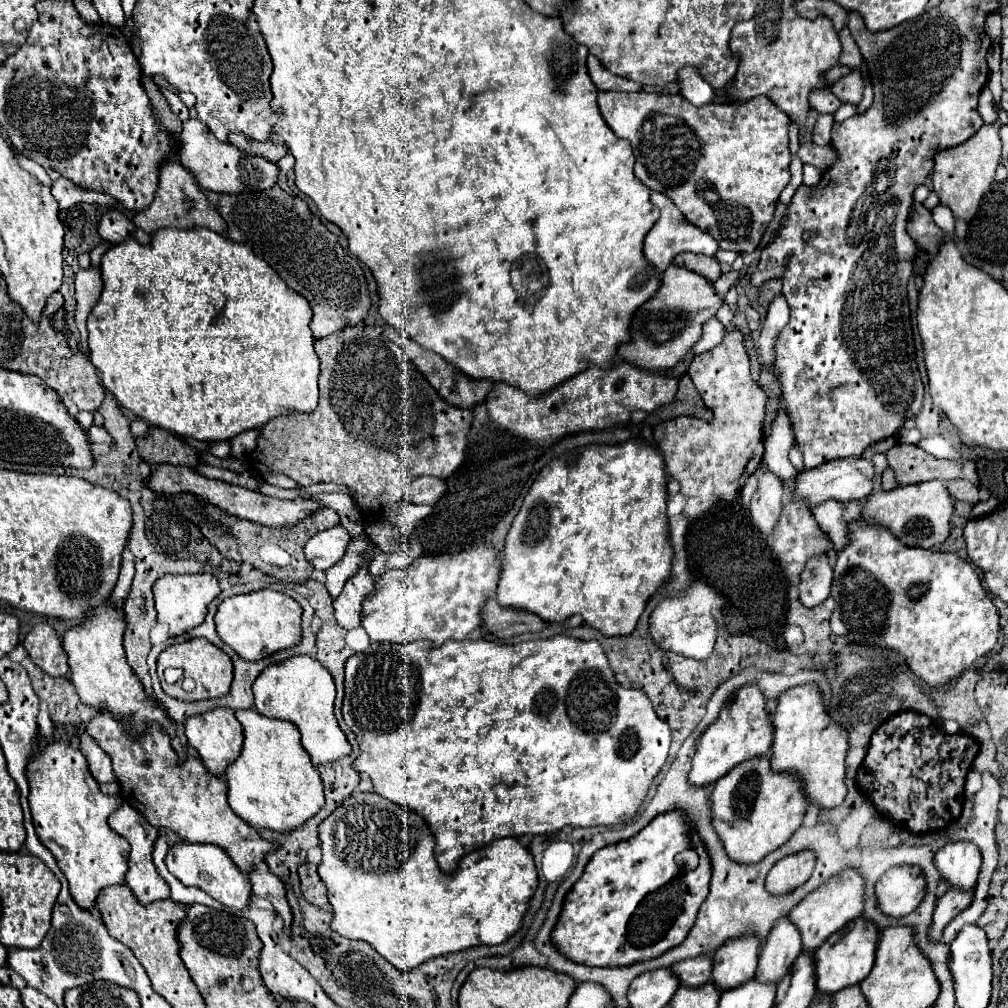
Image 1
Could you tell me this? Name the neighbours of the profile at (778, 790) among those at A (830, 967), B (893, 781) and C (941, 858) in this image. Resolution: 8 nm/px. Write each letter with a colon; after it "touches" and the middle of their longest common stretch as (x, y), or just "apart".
A: apart
B: apart
C: apart

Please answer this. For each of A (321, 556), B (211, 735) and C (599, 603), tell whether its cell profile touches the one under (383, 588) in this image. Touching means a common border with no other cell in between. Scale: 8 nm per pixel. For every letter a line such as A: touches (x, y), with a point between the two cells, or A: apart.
A: apart
B: apart
C: touches (499, 574)

